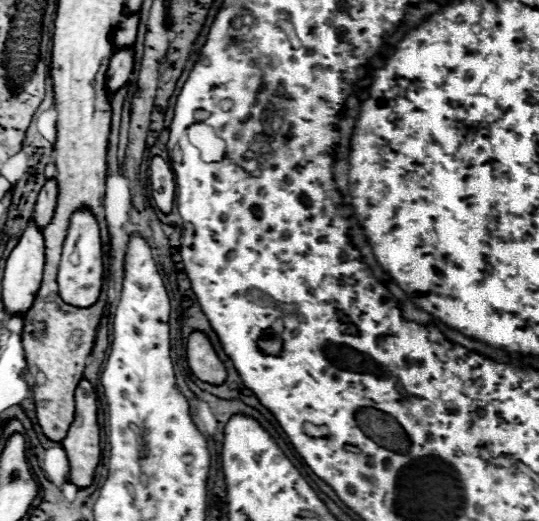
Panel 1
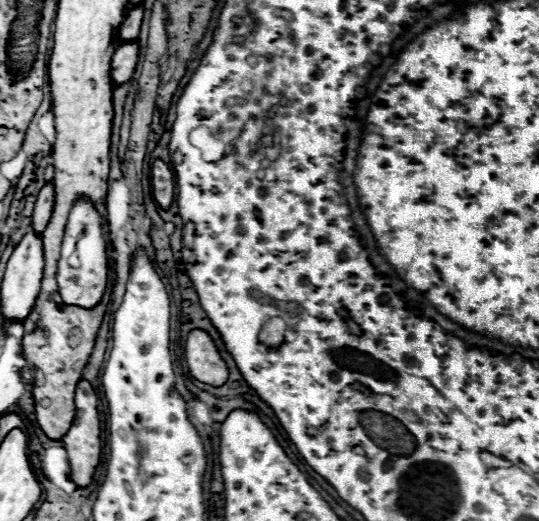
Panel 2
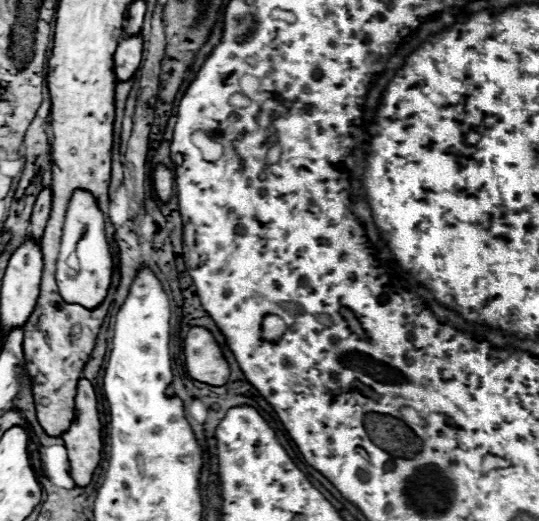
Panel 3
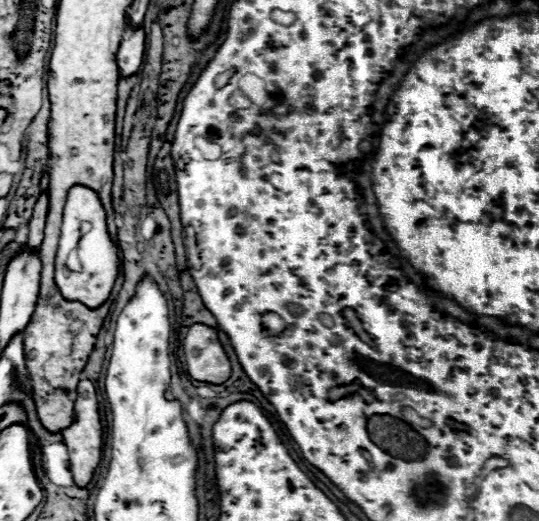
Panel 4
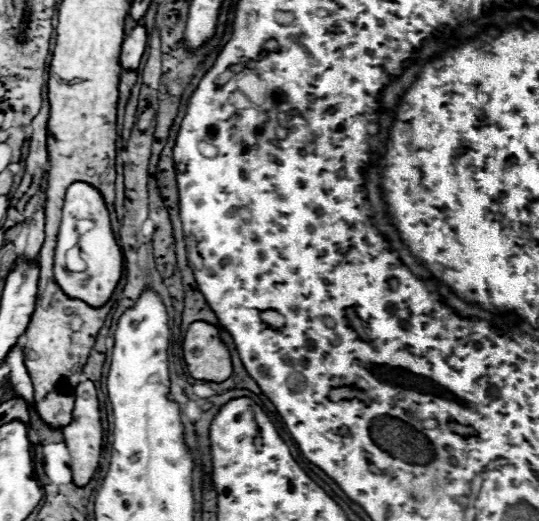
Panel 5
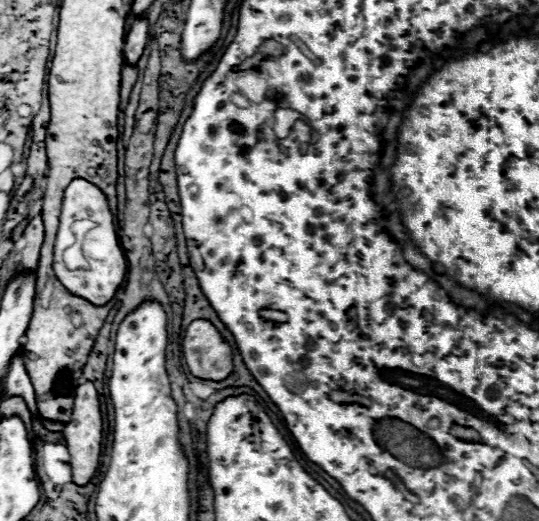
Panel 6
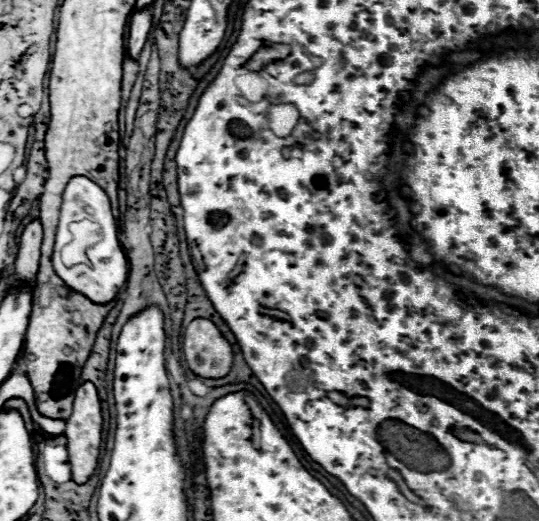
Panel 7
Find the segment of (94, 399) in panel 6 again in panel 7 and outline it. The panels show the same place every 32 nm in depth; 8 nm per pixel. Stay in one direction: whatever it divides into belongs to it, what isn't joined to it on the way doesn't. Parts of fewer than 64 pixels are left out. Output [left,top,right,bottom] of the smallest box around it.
[64,382,102,484]

